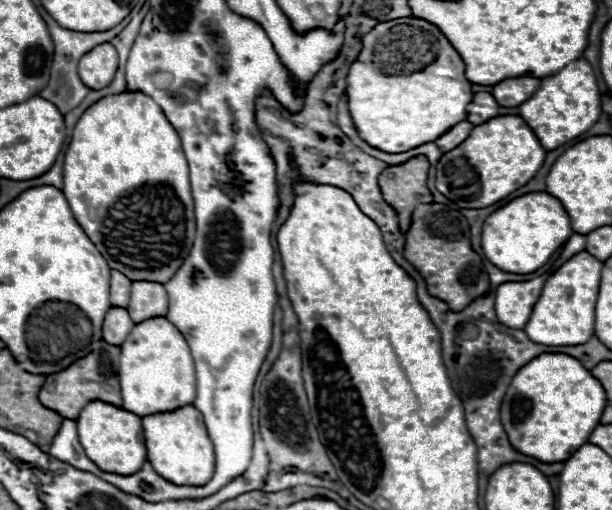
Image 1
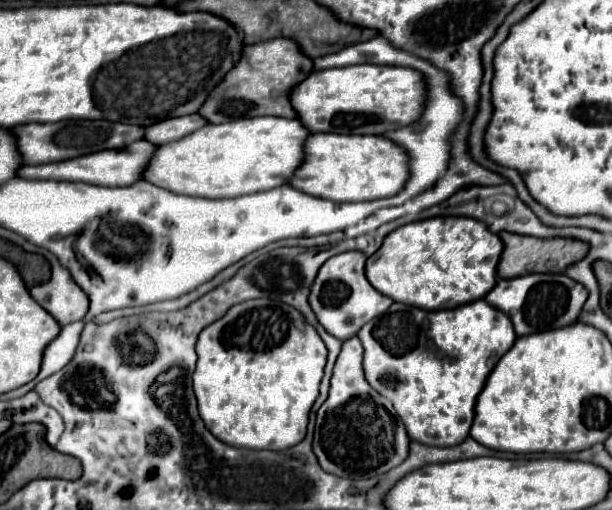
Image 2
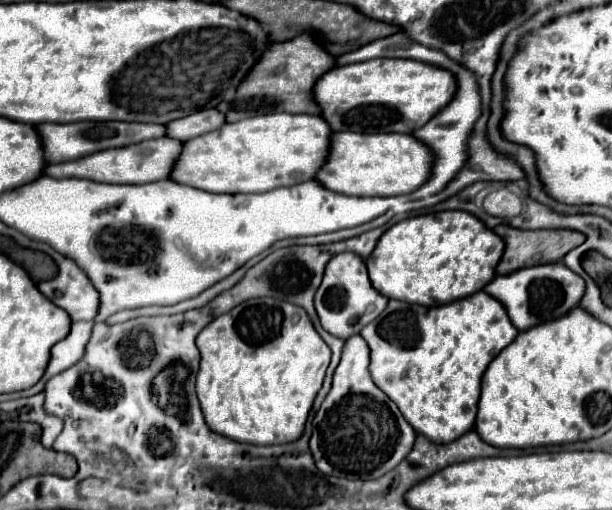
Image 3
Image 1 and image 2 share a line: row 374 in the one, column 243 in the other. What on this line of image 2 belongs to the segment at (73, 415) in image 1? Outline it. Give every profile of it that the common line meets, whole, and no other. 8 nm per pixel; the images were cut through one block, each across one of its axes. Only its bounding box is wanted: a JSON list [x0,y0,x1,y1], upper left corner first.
[202,38,312,124]

